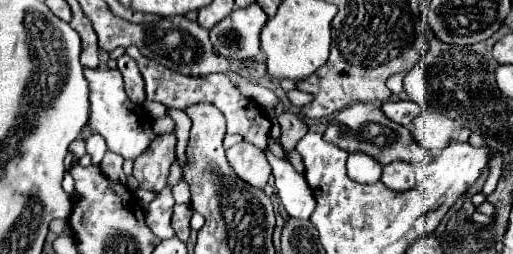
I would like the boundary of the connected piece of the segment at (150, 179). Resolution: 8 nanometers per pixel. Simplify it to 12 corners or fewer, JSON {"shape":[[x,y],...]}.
{"shape":[[161,134],[135,160],[139,188],[159,192],[175,160],[175,134]]}

